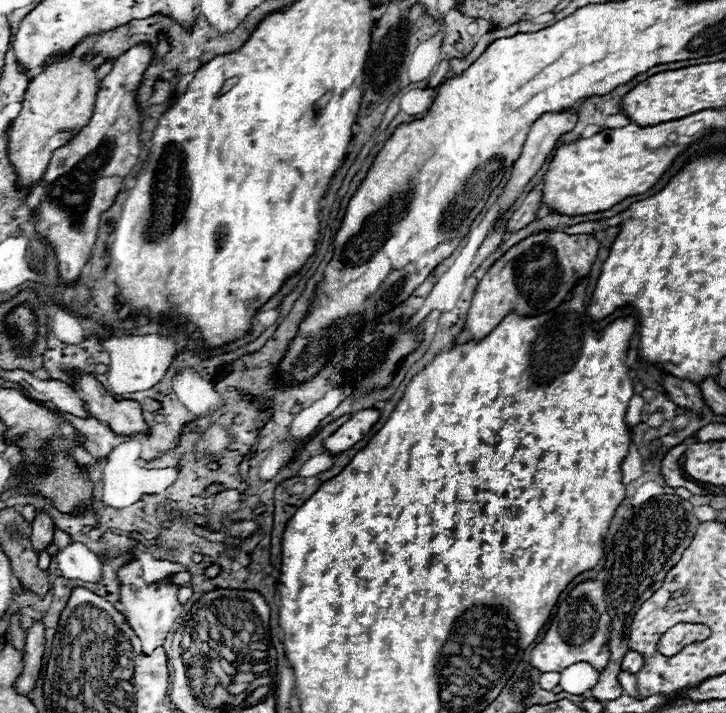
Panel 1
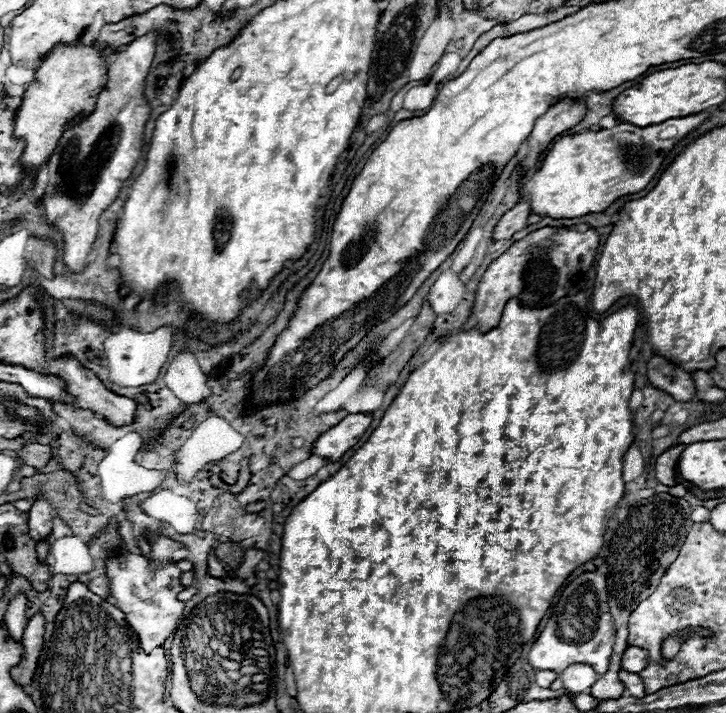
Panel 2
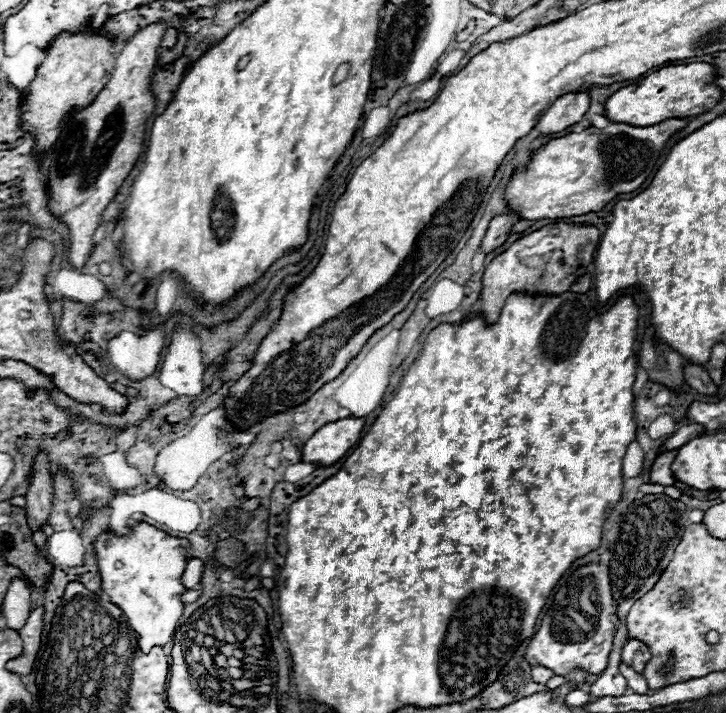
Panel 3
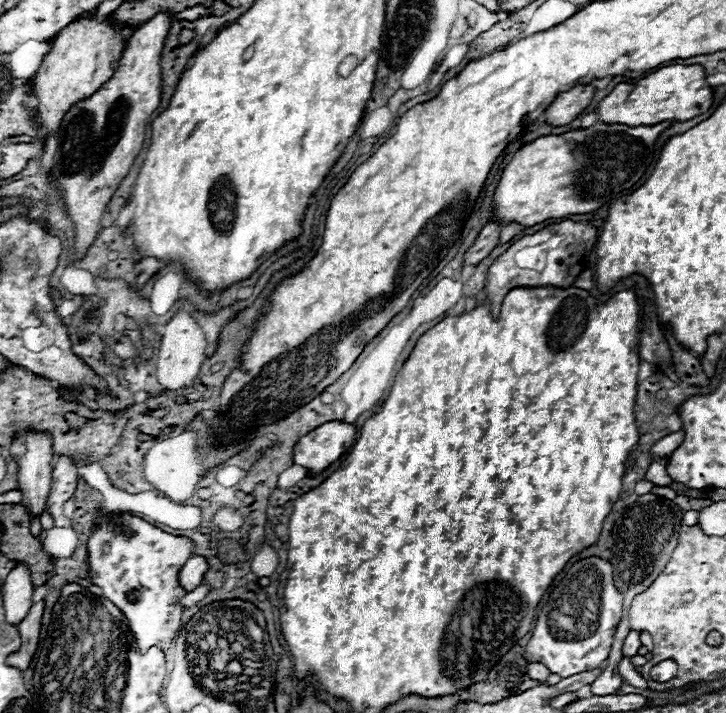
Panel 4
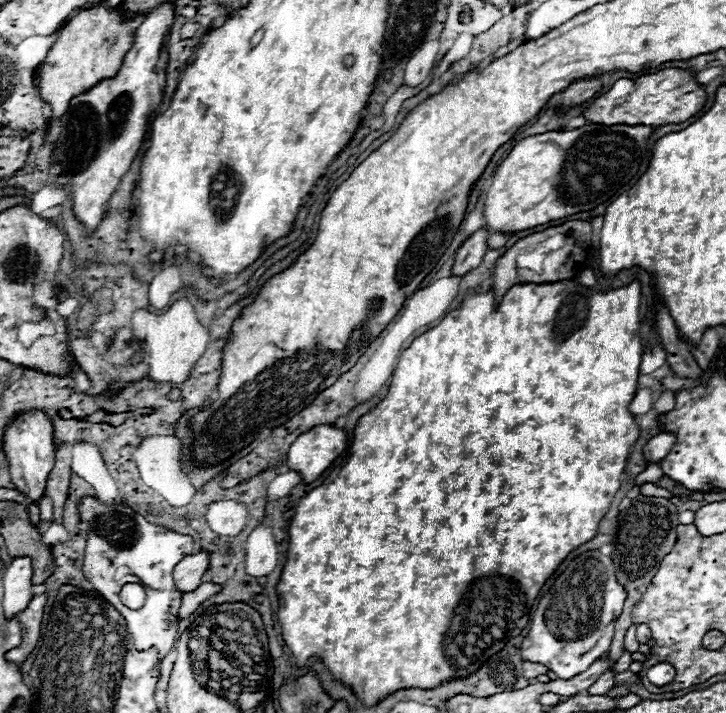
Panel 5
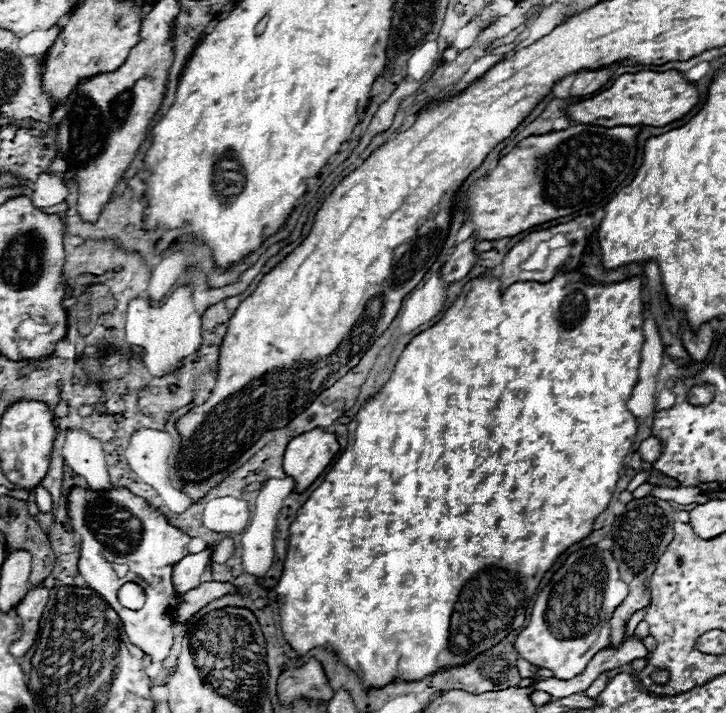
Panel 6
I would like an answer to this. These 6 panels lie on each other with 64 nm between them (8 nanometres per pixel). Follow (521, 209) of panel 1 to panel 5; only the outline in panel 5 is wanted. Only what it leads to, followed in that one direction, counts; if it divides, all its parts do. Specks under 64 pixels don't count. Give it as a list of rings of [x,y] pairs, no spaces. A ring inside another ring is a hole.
[[[480,228],[478,232],[474,232],[456,252],[456,260],[452,266],[452,276],[464,276],[470,270],[478,268],[478,264],[482,262],[482,256],[486,254],[486,240],[488,240],[488,232],[484,228]]]

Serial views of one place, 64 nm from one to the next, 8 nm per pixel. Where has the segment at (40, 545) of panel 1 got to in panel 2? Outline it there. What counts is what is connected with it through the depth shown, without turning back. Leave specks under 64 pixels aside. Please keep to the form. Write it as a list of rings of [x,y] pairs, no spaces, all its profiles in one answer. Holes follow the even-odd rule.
[[[36,498],[32,502],[32,508],[28,510],[28,526],[30,526],[30,536],[36,542],[52,532],[52,506],[48,500]]]

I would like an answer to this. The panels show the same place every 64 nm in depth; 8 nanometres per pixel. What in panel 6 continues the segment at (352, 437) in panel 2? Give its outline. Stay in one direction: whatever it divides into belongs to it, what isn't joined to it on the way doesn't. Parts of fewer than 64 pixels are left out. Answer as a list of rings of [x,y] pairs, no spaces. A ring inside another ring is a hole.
[[[322,428],[304,432],[290,440],[284,452],[282,468],[286,476],[294,478],[296,492],[304,492],[338,454],[340,444],[334,434]]]

